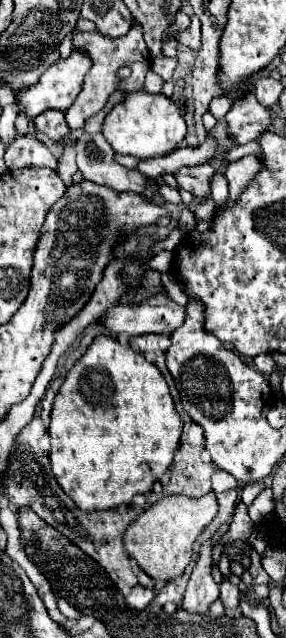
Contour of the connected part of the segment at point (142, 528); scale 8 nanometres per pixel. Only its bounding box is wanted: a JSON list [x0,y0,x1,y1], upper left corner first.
[123,492,217,580]

